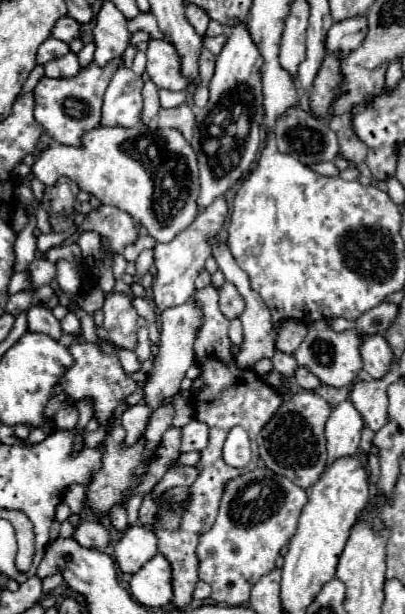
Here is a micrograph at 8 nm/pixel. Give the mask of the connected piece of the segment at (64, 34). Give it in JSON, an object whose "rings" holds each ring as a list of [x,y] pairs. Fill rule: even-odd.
{"rings":[[[70,16],[58,18],[56,26],[52,28],[52,36],[58,38],[58,40],[62,40],[62,42],[70,42],[70,40],[74,40],[78,34],[80,34],[80,24],[78,24],[74,18],[70,18]]]}

